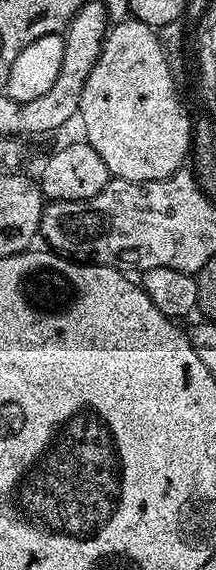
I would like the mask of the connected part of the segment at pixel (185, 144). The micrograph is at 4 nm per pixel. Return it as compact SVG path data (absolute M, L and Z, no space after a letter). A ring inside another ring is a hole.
M136 18L113 24L102 42L102 52L84 81L78 115L86 130L85 142L100 153L104 165L108 165L111 176L124 181L156 181L167 179L187 162L192 151L191 116L184 106L183 96L174 87L174 81L164 57L164 49L158 40L158 31L144 25Z

